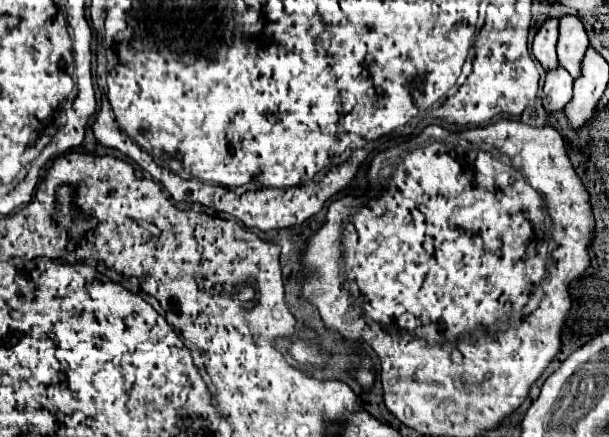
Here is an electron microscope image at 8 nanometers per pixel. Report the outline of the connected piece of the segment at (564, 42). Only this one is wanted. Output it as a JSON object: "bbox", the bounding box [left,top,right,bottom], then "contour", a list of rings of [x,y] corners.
{"bbox":[558,16,588,80],"contour":[[[576,16],[560,18],[560,38],[558,38],[558,64],[568,70],[576,80],[580,78],[582,60],[588,48],[588,36],[582,22]]]}

